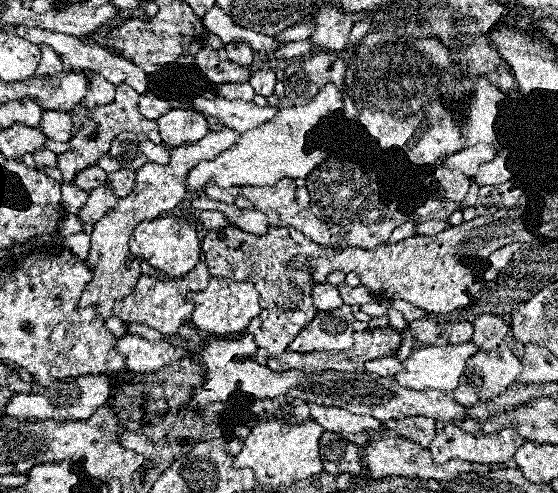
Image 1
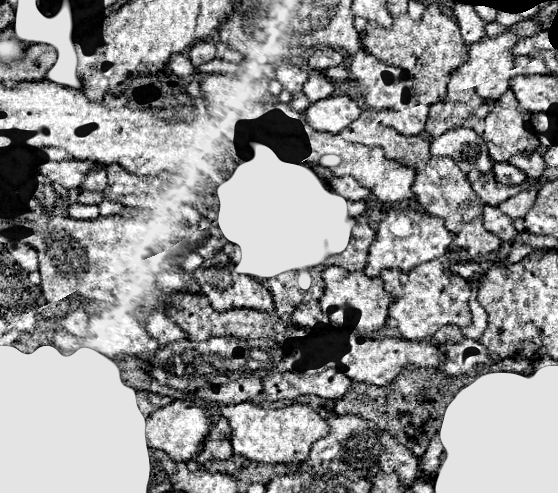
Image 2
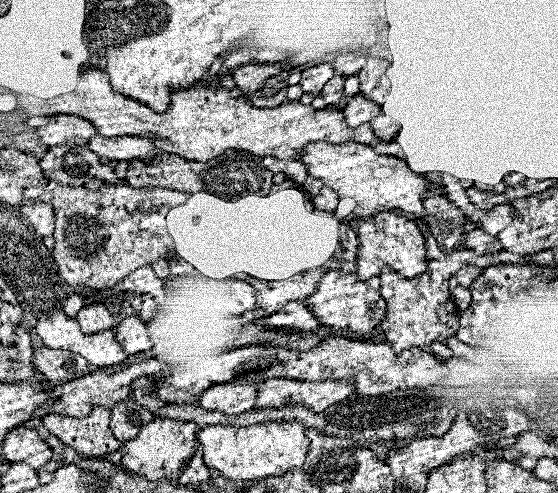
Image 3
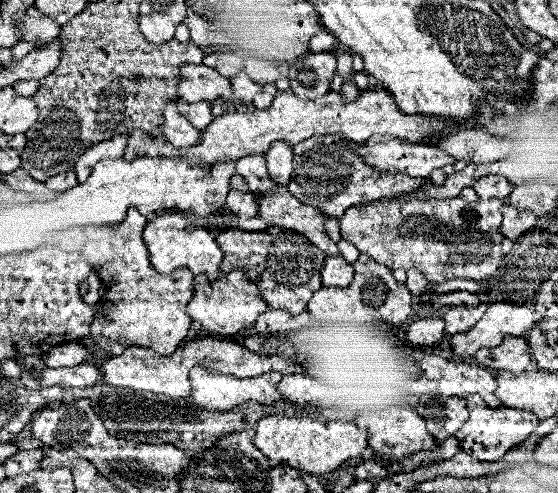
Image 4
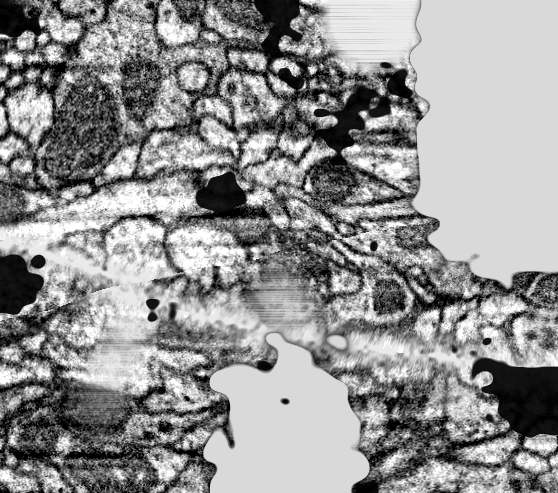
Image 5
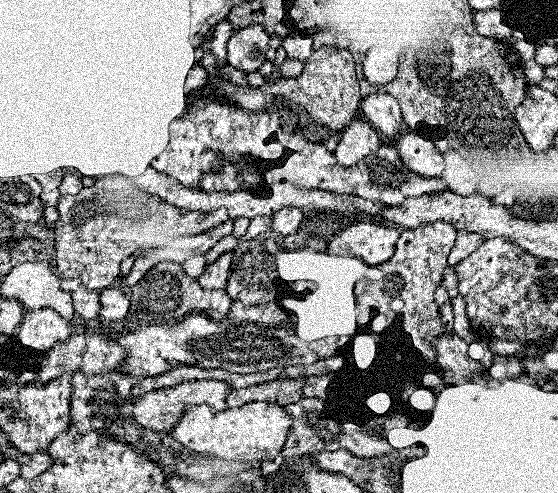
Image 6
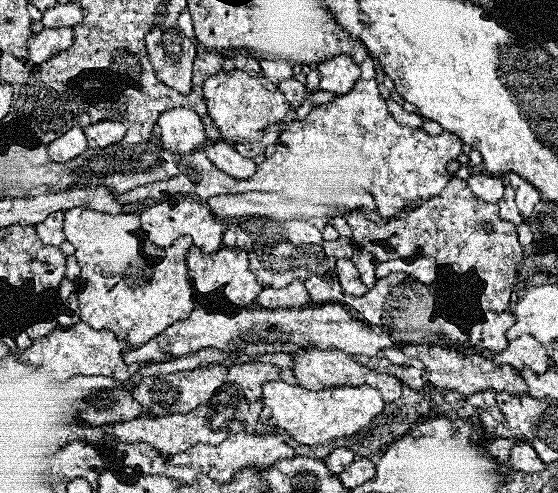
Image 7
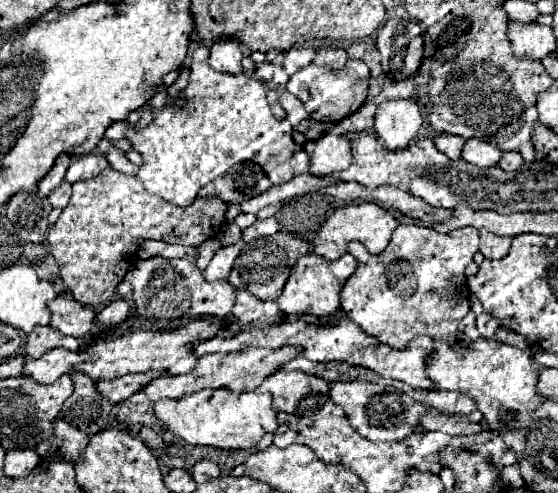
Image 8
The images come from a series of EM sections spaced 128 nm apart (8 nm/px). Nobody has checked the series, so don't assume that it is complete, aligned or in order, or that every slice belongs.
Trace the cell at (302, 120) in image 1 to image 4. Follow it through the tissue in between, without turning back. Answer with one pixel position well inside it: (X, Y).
(152, 185)

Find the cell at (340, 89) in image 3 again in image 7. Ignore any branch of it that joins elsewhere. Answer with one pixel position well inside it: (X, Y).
(294, 92)

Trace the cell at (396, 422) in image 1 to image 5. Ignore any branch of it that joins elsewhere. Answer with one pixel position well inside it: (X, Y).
(422, 408)

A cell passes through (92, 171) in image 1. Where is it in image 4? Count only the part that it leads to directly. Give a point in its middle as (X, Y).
(62, 182)

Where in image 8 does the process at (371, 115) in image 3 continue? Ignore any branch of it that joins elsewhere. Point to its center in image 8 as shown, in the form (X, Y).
(397, 122)

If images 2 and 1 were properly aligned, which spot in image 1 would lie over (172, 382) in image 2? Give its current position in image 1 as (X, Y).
(388, 406)

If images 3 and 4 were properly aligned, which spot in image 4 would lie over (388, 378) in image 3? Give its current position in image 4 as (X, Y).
(177, 380)

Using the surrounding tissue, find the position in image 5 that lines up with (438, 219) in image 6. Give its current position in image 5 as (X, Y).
(128, 219)

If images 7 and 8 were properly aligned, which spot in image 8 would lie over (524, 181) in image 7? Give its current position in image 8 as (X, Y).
(49, 169)

